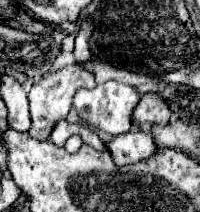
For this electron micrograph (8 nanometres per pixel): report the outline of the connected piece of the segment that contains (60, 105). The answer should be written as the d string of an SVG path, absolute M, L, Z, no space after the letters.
M70 64L64 66L62 70L44 74L42 80L38 84L32 86L32 90L28 92L28 100L30 100L30 118L32 118L32 126L28 130L28 134L36 140L48 140L52 128L56 126L56 122L64 120L72 108L72 98L76 94L76 90L80 88L92 88L96 86L94 74L88 72L84 68L84 64Z

